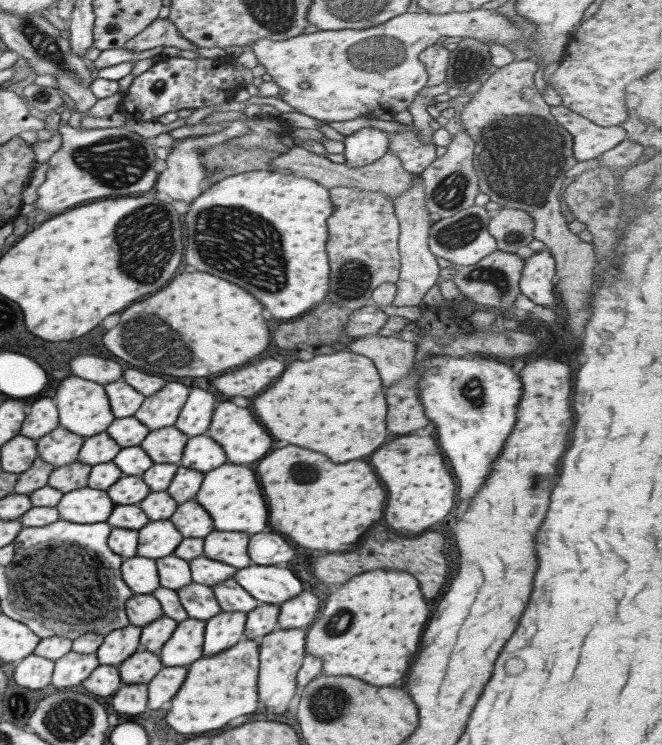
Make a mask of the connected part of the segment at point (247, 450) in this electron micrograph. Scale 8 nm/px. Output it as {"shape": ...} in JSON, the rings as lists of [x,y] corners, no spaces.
{"shape":[[[222,402],[214,410],[211,423],[206,432],[212,437],[226,453],[228,462],[232,464],[252,464],[268,454],[272,448],[270,436],[262,430],[262,426],[252,418],[252,414],[246,408],[238,408],[232,402]]]}

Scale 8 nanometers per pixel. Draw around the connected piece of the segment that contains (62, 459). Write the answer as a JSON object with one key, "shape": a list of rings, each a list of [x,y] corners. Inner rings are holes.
{"shape":[[[59,426],[37,440],[38,457],[55,468],[72,464],[77,461],[85,439]]]}

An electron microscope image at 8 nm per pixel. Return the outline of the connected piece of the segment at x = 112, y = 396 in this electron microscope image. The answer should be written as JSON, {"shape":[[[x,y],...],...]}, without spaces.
{"shape":[[[123,379],[104,386],[112,414],[115,418],[135,416],[135,412],[144,402],[145,396],[134,390]]]}

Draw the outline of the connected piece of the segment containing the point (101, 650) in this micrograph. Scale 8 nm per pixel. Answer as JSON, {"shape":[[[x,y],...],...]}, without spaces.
{"shape":[[[132,624],[109,632],[95,652],[99,664],[118,667],[138,650],[140,635],[141,627]]]}

